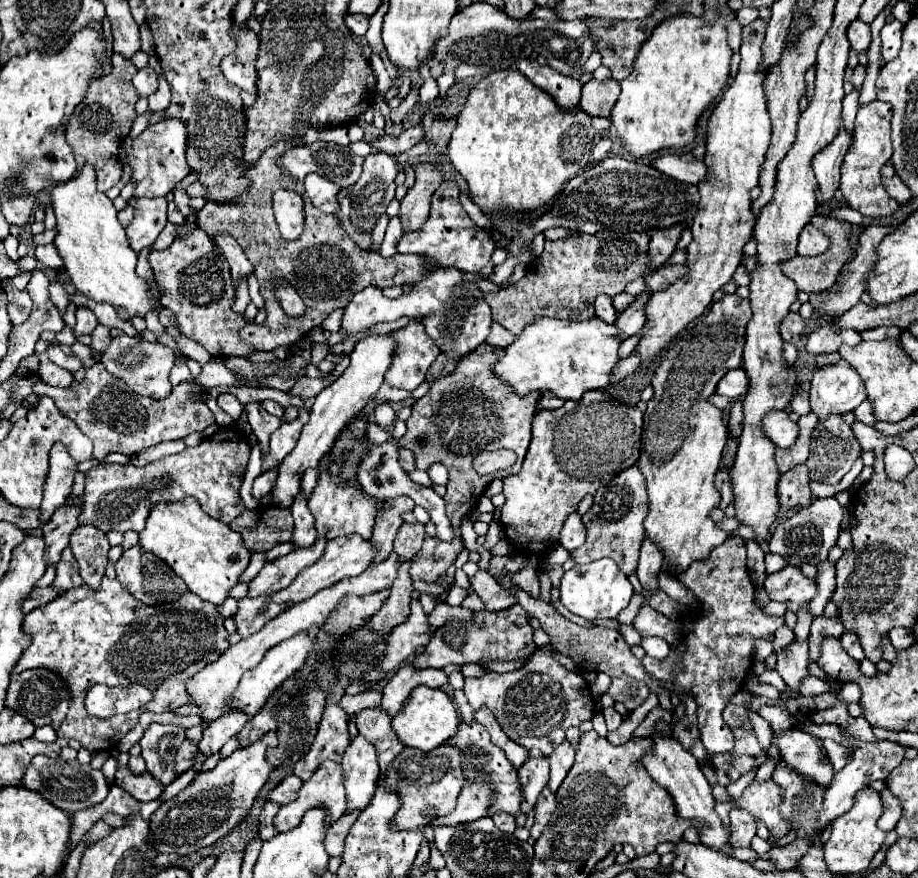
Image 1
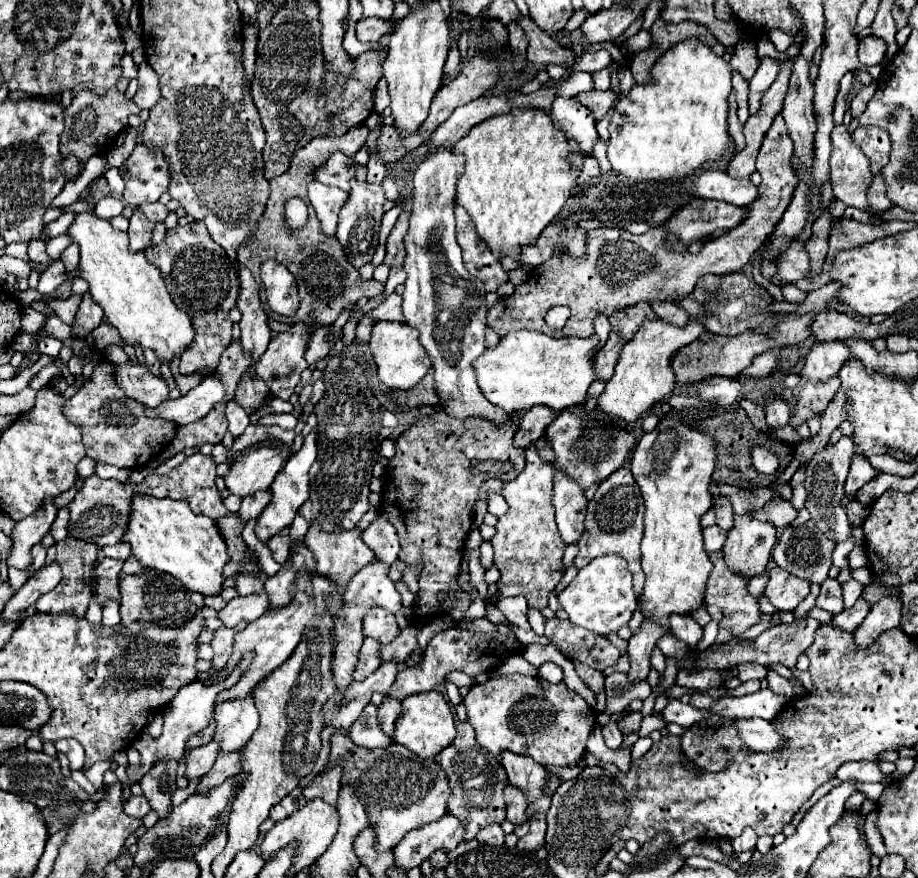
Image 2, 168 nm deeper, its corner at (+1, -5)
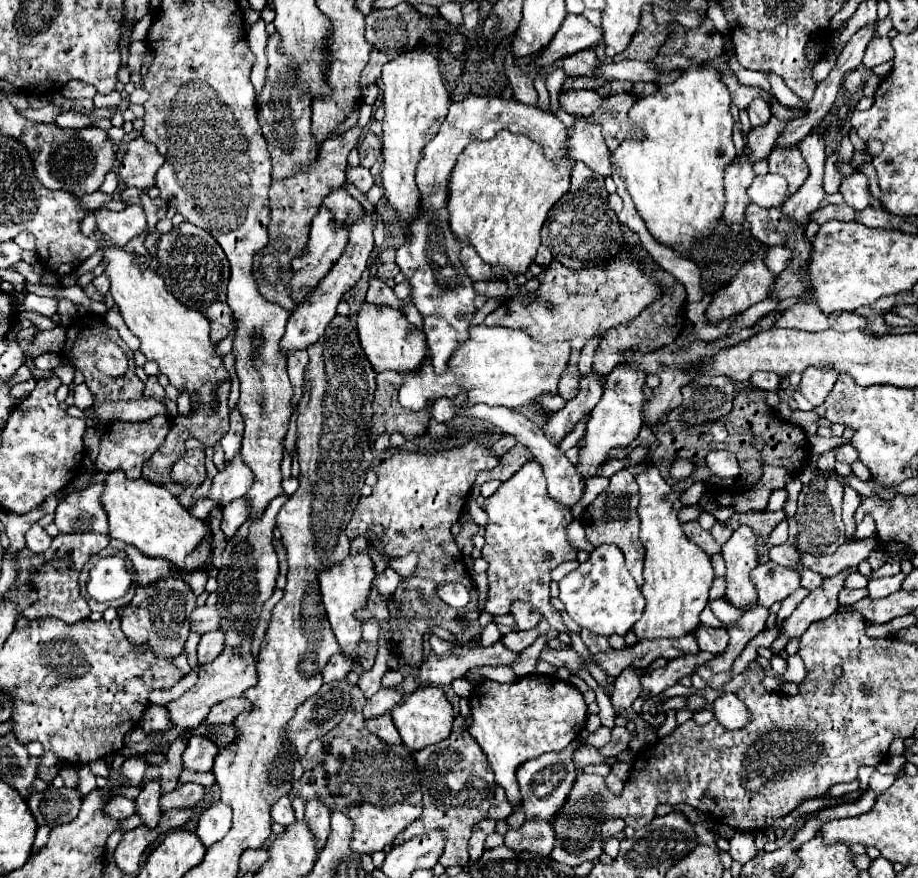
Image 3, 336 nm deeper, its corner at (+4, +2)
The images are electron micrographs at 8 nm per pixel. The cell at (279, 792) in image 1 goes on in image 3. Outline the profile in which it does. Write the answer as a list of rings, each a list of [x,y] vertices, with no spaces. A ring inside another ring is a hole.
[[[281,797],[273,809],[271,809],[271,817],[275,823],[281,823],[281,825],[291,825],[295,821],[295,815],[293,815],[293,807],[291,807],[291,801],[285,797]]]

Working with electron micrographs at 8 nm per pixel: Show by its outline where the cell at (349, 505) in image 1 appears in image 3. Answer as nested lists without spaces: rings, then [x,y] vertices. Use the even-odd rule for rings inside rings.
[[[349,555],[341,565],[335,565],[319,573],[319,587],[321,587],[327,619],[331,623],[333,635],[337,637],[341,653],[351,659],[357,659],[357,645],[361,641],[361,621],[355,617],[355,611],[367,605],[373,577],[375,577],[375,569],[369,555],[357,555],[357,557]]]

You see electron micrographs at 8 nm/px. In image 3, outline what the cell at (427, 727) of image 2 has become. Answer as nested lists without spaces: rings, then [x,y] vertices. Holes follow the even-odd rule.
[[[427,685],[427,687],[417,689],[417,693],[405,697],[401,701],[401,705],[397,705],[397,709],[391,711],[391,717],[403,739],[403,745],[409,747],[411,751],[419,751],[419,749],[425,749],[433,743],[439,743],[449,737],[451,723],[453,723],[453,707],[447,701],[441,687]]]

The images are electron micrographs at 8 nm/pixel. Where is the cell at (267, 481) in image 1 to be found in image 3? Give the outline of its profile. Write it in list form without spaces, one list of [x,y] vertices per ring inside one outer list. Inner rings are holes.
[[[243,497],[223,507],[221,529],[225,533],[225,541],[229,541],[237,533],[237,529],[247,521],[247,517],[249,517],[249,503]]]

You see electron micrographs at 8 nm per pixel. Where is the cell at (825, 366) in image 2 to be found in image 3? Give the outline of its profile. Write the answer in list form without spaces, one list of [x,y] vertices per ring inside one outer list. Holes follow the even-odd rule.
[[[809,367],[803,371],[803,379],[799,383],[799,391],[801,395],[813,405],[813,407],[819,407],[827,393],[831,391],[831,387],[835,385],[837,381],[837,373],[835,371],[829,371],[829,369],[815,369],[815,367]]]

